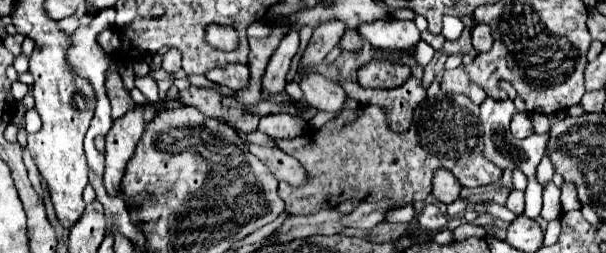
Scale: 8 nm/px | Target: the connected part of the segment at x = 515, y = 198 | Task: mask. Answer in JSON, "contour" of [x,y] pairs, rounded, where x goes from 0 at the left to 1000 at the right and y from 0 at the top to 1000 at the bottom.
{"contour":[[[847,751],[847,759],[840,767],[840,783],[837,783],[833,814],[837,814],[843,838],[850,838],[850,846],[860,846],[860,838],[863,838],[863,759],[856,759],[856,751]]]}

